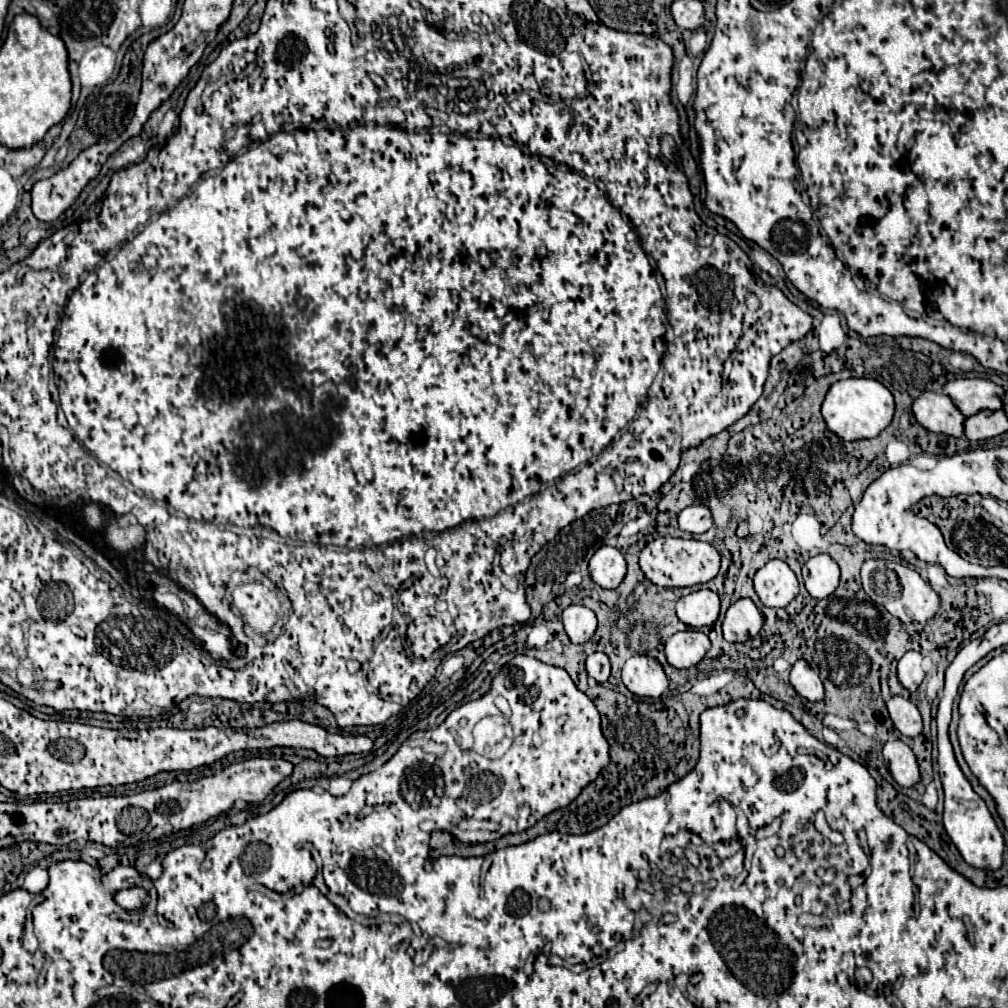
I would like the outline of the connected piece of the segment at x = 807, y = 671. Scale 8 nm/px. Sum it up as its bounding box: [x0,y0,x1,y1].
[790,660,824,702]

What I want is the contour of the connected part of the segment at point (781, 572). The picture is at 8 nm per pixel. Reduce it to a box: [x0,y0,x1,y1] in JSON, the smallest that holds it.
[754,560,798,608]

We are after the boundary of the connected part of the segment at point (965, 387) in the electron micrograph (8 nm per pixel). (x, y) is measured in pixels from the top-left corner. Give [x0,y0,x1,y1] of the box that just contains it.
[942,378,1004,416]

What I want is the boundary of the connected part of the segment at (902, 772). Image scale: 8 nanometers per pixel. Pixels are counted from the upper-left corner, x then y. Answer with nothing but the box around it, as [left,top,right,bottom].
[884,738,920,786]

